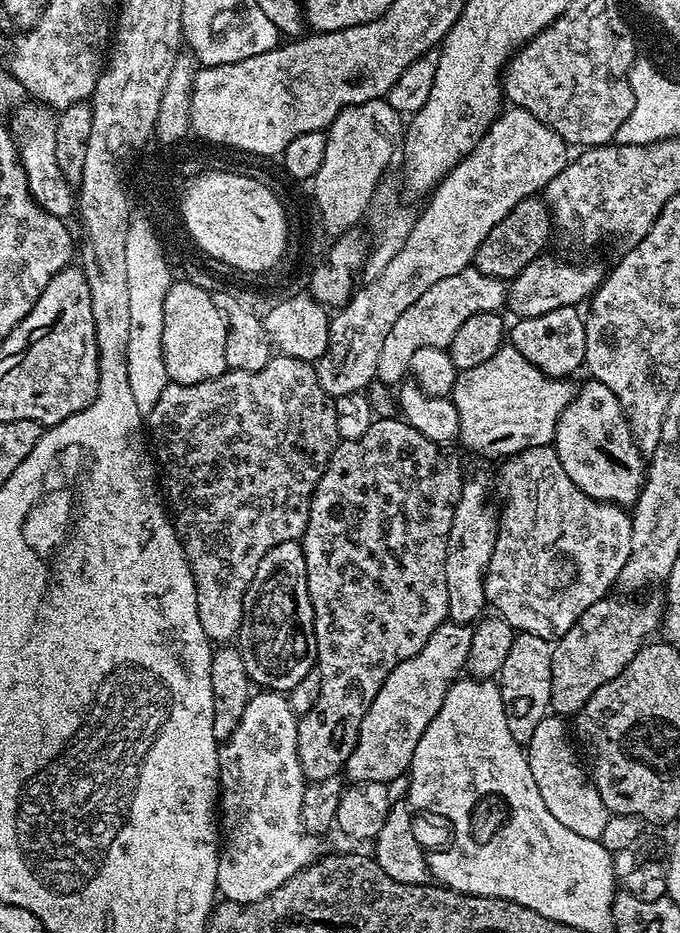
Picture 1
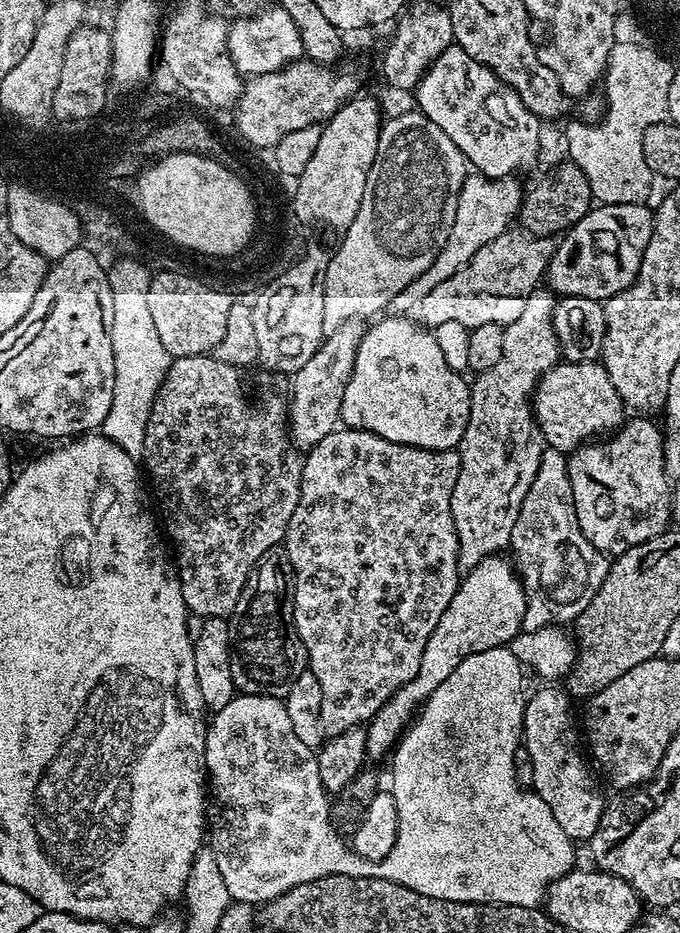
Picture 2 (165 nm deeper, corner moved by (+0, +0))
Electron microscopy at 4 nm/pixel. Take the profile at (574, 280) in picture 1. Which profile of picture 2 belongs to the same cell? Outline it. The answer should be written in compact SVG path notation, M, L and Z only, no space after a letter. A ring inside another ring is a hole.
M648 204L593 206L573 228L563 233L548 263L547 287L557 297L577 296L601 302L626 290L636 281L642 266L642 254L646 254L650 242L653 219L654 212Z

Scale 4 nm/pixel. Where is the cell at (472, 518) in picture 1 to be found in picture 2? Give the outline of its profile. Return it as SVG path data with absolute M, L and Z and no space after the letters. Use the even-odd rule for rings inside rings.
M537 290L532 293L532 297L526 302L526 307L522 309L522 314L518 318L514 318L514 322L504 325L504 337L502 338L502 358L498 358L495 366L490 366L490 370L479 373L471 381L472 401L470 402L470 418L466 430L462 434L458 445L460 454L460 473L458 474L458 482L454 482L454 494L450 498L450 510L454 514L454 526L458 534L458 566L461 573L468 573L474 570L474 566L478 566L478 562L482 562L486 558L503 553L505 549L512 543L512 531L514 530L514 522L518 522L518 514L522 510L522 502L526 498L526 494L530 490L530 486L534 482L534 474L538 474L538 466L542 462L542 454L545 450L544 431L541 430L540 424L536 421L536 413L534 411L534 393L536 384L540 381L541 376L545 372L551 370L556 364L561 363L562 353L560 343L554 334L554 312L556 310L557 297L548 290Z

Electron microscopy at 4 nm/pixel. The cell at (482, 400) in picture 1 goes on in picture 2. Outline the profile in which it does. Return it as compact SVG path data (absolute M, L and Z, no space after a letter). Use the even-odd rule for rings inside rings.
M591 360L577 364L561 362L545 372L536 384L534 411L544 431L545 445L565 454L575 452L593 437L615 432L626 419L625 402L618 390L614 390L610 374L606 374L603 363Z

